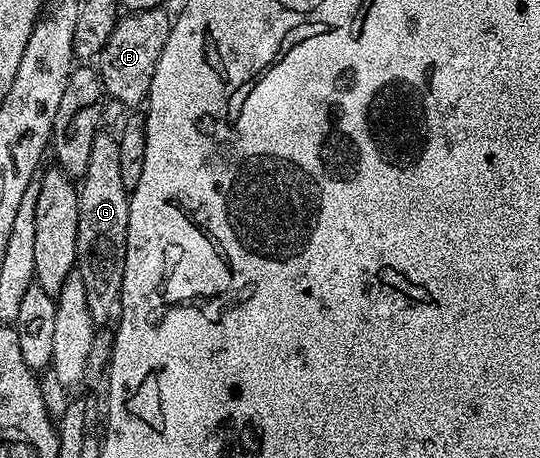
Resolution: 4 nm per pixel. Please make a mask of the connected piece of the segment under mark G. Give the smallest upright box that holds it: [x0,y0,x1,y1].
[76,132,130,324]

